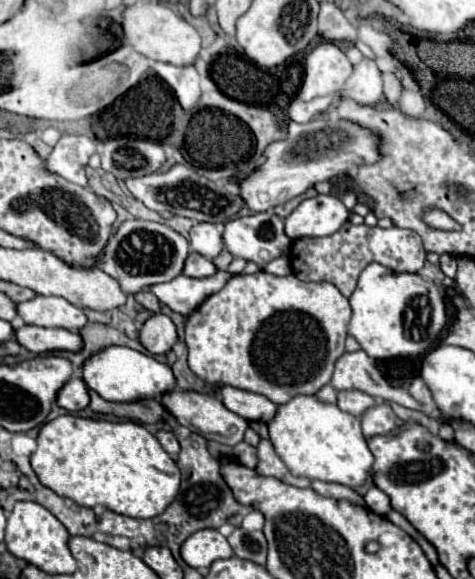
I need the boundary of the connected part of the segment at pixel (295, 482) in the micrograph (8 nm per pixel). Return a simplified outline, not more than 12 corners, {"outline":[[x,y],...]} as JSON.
{"outline":[[261,438],[257,446],[259,474],[307,488],[307,478],[293,476],[273,444]]}

